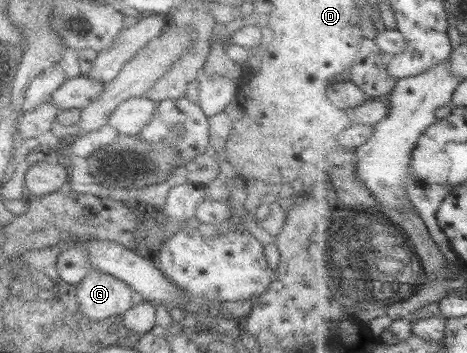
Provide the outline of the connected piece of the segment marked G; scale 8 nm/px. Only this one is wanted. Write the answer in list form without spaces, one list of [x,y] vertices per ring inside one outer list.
[[[92,269],[76,285],[76,296],[80,310],[94,322],[123,315],[144,301],[143,295],[132,289],[128,283],[96,269]]]

